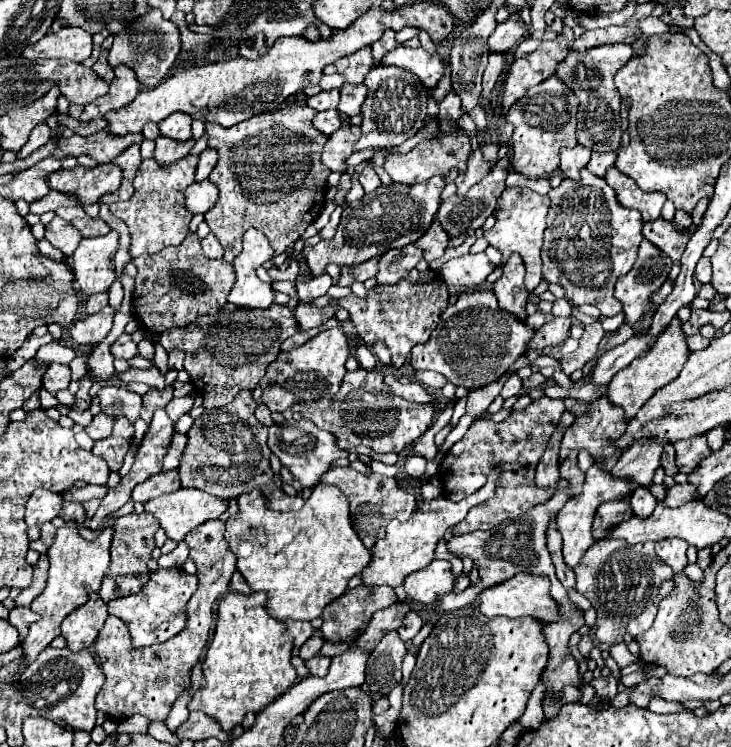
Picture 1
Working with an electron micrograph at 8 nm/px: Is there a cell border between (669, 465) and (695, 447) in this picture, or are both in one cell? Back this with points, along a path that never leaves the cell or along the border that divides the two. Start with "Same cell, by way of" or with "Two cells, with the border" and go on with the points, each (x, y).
Two cells, with the border (673, 443), (673, 447), (675, 448), (676, 464), (679, 468), (679, 472)

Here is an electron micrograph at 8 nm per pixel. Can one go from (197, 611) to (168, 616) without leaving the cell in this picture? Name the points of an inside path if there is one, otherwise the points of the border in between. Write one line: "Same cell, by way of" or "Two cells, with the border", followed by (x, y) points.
Two cells, with the border (143, 647), (167, 642), (170, 638), (184, 630), (188, 619), (185, 607), (198, 589), (198, 577), (196, 575)

